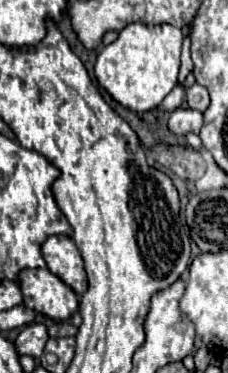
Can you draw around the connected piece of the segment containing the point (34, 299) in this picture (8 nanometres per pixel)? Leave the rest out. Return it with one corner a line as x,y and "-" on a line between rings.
24,270
20,272
20,288
24,306
36,310
52,320
68,320
78,312
78,296
50,270

